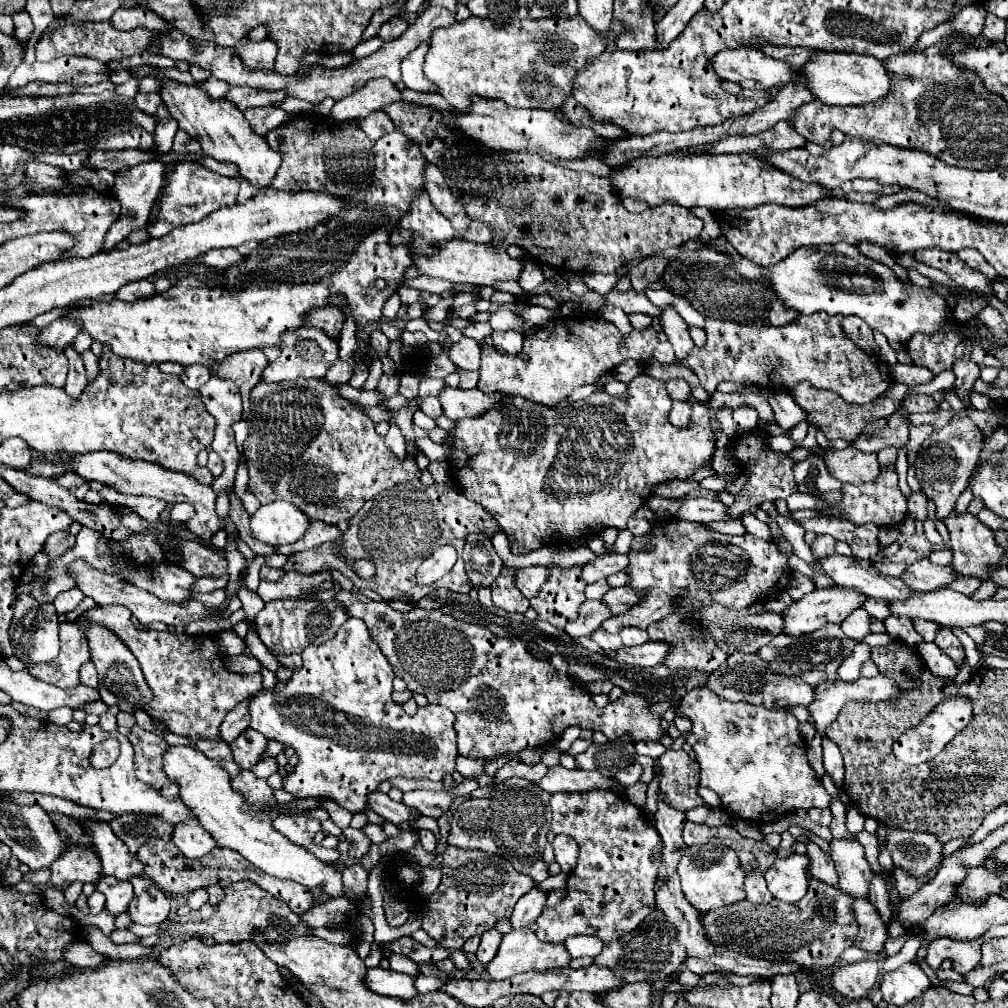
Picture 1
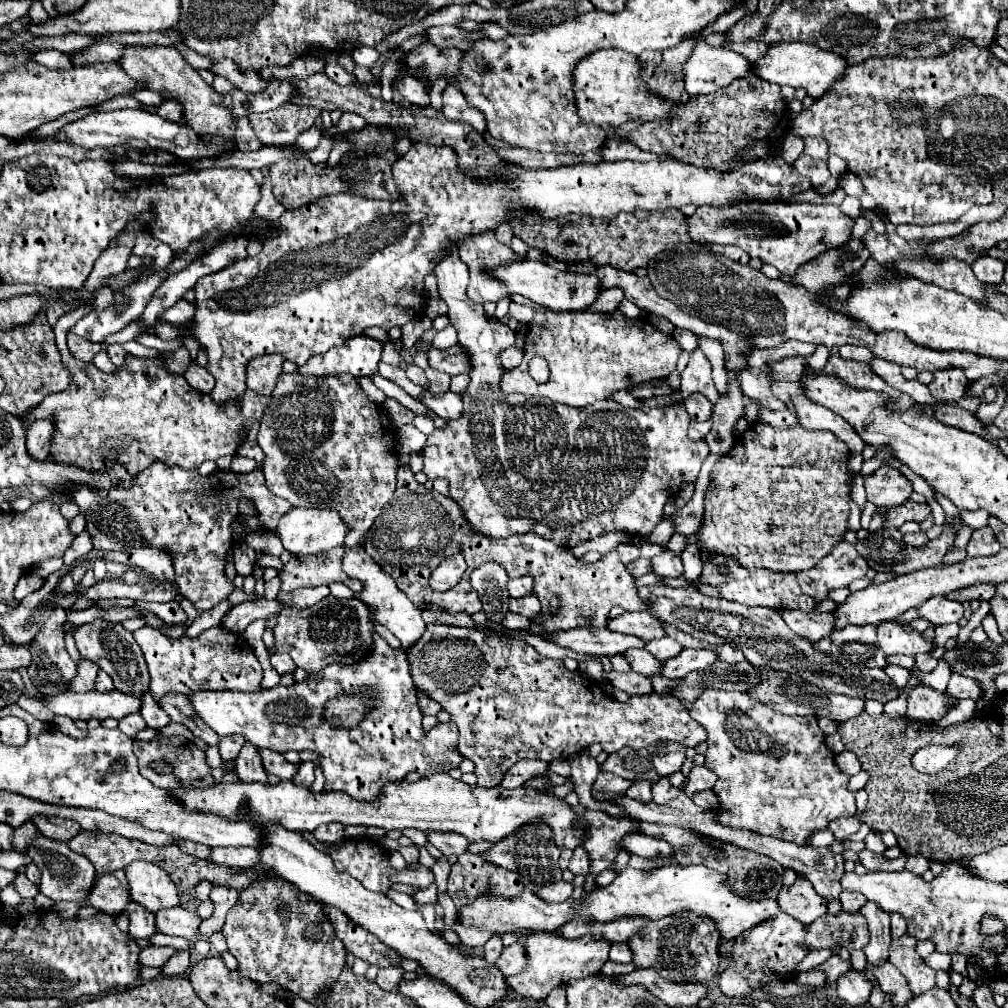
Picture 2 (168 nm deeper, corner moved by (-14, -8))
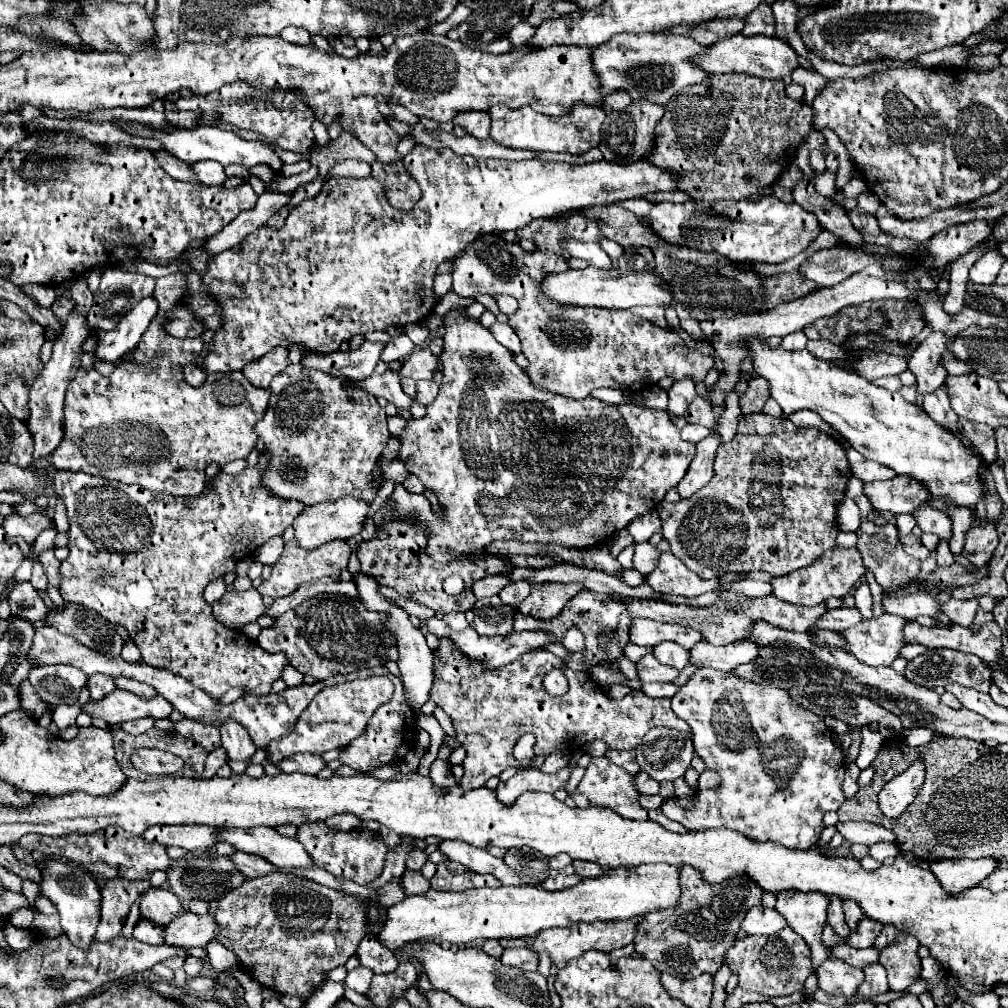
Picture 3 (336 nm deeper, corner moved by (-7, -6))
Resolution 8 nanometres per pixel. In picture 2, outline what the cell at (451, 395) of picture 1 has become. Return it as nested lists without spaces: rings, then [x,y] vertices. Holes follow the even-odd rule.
[[[426,392],[420,398],[420,402],[426,404],[430,408],[430,412],[434,412],[440,418],[444,418],[446,422],[458,420],[462,416],[462,396],[460,394],[444,392],[440,396],[432,396],[430,392]]]

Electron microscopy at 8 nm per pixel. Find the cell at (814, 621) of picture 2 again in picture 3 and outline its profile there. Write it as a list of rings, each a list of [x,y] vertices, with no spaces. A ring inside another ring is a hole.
[[[857,608],[828,609],[821,618],[819,618],[819,628],[829,628],[829,630],[847,630],[861,622],[861,614]]]

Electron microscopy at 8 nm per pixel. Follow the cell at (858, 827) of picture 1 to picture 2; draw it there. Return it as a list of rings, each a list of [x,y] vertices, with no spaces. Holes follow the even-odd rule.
[[[870,832],[866,838],[864,838],[864,844],[866,844],[866,848],[868,850],[872,850],[872,852],[876,852],[876,854],[882,854],[884,852],[884,842],[882,842],[882,838],[880,838],[880,832]]]

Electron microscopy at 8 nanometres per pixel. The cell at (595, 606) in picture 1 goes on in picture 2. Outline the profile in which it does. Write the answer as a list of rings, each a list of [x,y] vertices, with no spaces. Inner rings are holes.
[[[646,610],[644,612],[624,612],[622,616],[608,620],[606,628],[612,632],[634,634],[638,638],[644,638],[644,642],[664,636],[662,622],[658,622],[658,618],[654,618],[652,614],[646,614]]]

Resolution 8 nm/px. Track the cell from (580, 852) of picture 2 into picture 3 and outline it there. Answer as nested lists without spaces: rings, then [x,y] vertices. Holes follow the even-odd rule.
[[[575,860],[575,862],[573,862],[573,868],[575,868],[575,874],[577,874],[577,876],[581,876],[581,878],[595,878],[595,876],[603,876],[603,868],[599,868],[597,864],[585,862],[585,860]]]

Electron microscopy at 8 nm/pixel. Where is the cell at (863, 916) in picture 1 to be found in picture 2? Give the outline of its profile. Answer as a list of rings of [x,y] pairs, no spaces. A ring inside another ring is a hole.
[[[884,962],[882,966],[868,964],[866,970],[870,970],[876,976],[882,992],[892,994],[892,1004],[906,1006],[906,1000],[912,996],[912,992],[906,986],[906,980],[902,978],[902,974],[894,966],[890,966],[890,962]]]

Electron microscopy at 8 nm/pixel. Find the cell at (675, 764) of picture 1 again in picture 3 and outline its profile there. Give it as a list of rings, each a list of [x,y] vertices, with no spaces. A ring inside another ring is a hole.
[[[705,770],[699,778],[699,790],[705,790],[705,788],[717,788],[721,784],[721,778],[719,774],[711,772],[711,770]]]

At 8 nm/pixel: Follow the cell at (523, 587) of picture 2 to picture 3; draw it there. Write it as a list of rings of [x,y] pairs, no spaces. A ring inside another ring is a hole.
[[[497,574],[497,576],[487,576],[487,578],[481,578],[473,584],[471,592],[475,596],[475,600],[481,600],[481,598],[489,598],[489,596],[495,596],[499,594],[499,590],[509,584],[509,580],[503,576],[503,574]]]

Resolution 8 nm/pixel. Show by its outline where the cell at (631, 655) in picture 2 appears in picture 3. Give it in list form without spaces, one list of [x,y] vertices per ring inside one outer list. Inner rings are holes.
[[[653,654],[639,660],[637,668],[639,668],[639,680],[641,682],[673,682],[679,676],[677,668],[661,664]]]

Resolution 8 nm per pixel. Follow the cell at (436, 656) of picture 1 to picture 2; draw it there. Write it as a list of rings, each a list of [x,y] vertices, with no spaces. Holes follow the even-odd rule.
[[[430,624],[424,632],[424,646],[418,646],[420,644],[412,644],[406,654],[412,680],[418,690],[436,700],[456,722],[460,730],[458,752],[474,762],[474,774],[482,788],[498,786],[504,772],[522,758],[538,758],[546,762],[566,760],[594,742],[602,744],[602,748],[612,754],[624,746],[648,748],[660,740],[678,742],[682,746],[696,746],[706,740],[706,730],[690,718],[680,700],[650,692],[630,696],[628,702],[618,702],[606,696],[596,680],[590,680],[582,672],[566,670],[562,660],[540,656],[536,648],[522,640],[486,636],[476,628]]]

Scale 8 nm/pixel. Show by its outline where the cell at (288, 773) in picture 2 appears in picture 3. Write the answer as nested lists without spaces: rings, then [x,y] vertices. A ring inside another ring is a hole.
[[[297,754],[297,758],[287,758],[279,762],[279,768],[283,772],[303,772],[303,774],[319,774],[325,768],[325,760],[321,754]]]

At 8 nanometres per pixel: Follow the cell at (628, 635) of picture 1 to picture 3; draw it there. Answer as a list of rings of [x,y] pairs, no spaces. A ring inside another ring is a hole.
[[[657,644],[653,656],[659,658],[661,664],[675,666],[677,670],[683,670],[685,666],[689,666],[689,658],[691,658],[689,650],[679,648],[679,644]]]

